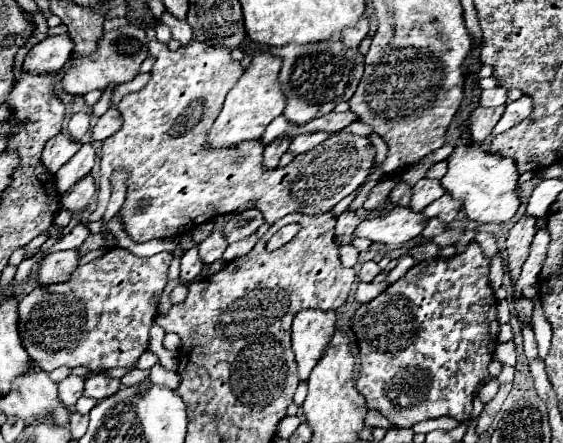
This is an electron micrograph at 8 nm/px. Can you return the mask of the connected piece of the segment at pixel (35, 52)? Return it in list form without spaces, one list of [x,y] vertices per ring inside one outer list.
[[[66,34],[48,36],[28,52],[22,68],[32,74],[60,72],[68,62],[68,58],[72,56],[72,48],[74,46],[70,44],[70,36]]]

